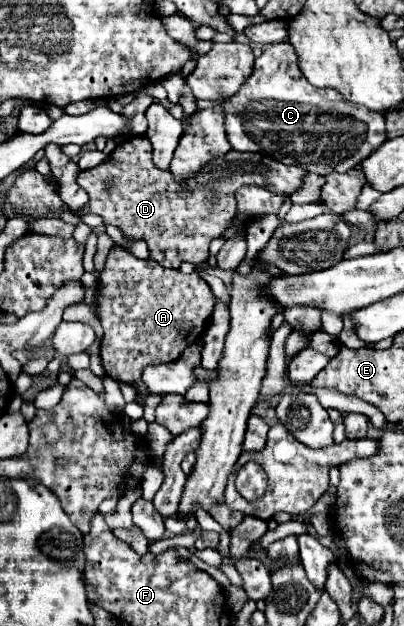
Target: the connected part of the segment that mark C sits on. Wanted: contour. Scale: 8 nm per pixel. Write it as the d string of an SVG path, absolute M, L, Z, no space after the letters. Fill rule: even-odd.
M289 42L269 44L263 54L255 60L253 74L241 84L239 92L231 98L223 100L221 106L225 106L225 130L227 138L231 142L231 148L241 152L261 152L277 158L281 164L301 166L305 172L315 174L329 174L331 170L347 172L361 164L367 156L371 156L385 140L385 114L377 114L373 110L353 110L351 114L331 114L329 104L325 104L323 96L313 88L307 78L301 74L297 54L293 52L293 46Z

